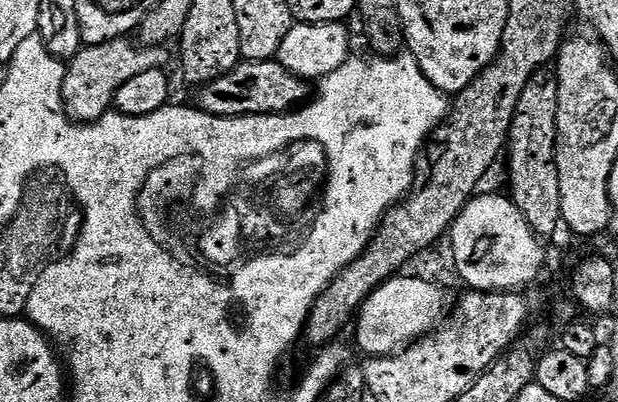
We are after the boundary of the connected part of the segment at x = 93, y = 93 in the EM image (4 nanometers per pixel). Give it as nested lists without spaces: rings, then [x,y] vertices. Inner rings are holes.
[[[130,39],[106,40],[104,44],[89,44],[80,47],[76,56],[72,56],[66,65],[67,73],[63,83],[63,105],[68,116],[77,124],[94,125],[112,111],[115,95],[129,78],[145,74],[145,70],[163,68],[166,65],[166,47],[145,48]]]

